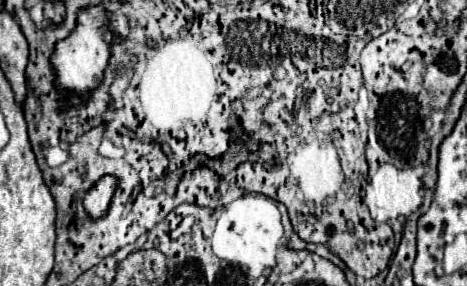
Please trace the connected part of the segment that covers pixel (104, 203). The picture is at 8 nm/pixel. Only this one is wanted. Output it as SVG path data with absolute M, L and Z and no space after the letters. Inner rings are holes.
M105 175L85 194L85 210L91 218L99 218L107 212L111 196L115 192L115 178L112 175Z

